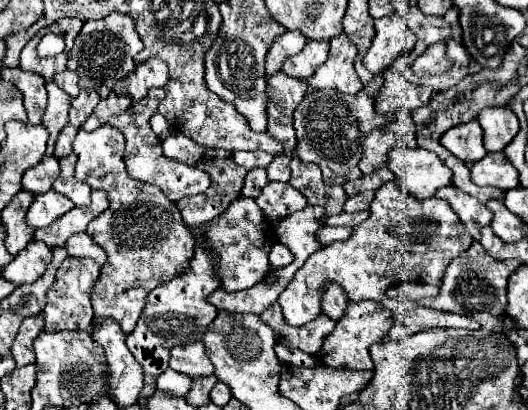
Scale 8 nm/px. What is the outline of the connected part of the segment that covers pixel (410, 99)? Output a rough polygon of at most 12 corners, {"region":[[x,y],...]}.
{"region":[[393,65],[383,71],[377,113],[413,111],[433,89],[409,83]]}

